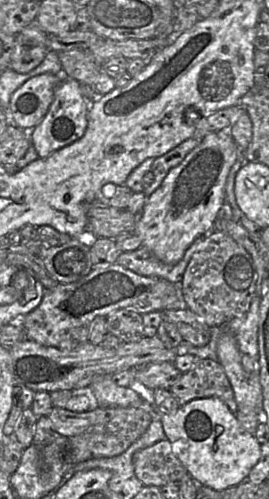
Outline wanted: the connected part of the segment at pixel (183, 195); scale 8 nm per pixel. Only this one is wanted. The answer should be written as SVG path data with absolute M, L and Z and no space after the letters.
M228 131L210 132L202 137L198 145L188 153L179 165L170 169L161 185L147 197L138 216L135 229L142 240L142 246L162 262L174 264L183 258L186 250L195 239L213 231L217 213L225 202L225 185L229 171L240 153L240 149Z

